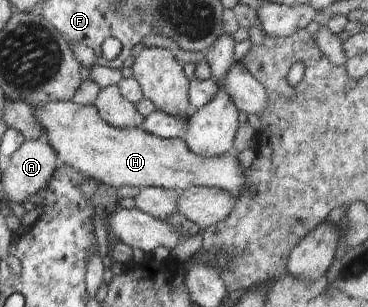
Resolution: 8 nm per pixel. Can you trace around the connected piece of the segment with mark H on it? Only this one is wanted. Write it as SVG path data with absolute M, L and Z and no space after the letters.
M50 101L44 107L32 111L34 119L46 131L51 149L61 162L66 163L84 177L104 185L118 188L156 187L176 191L190 187L212 187L230 193L232 199L240 199L248 179L244 179L246 169L238 163L236 154L202 157L190 151L180 138L160 138L138 126L120 129L108 124L93 106L76 105L72 101Z

